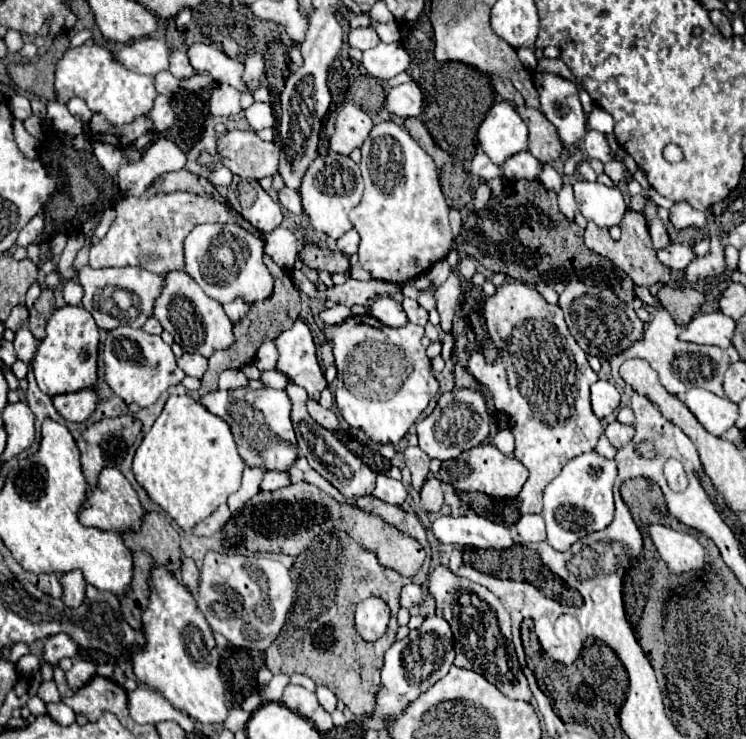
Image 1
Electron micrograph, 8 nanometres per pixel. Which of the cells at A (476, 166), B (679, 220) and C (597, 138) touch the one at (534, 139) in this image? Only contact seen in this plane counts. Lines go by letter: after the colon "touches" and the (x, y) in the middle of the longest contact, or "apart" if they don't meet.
A: apart
B: apart
C: apart

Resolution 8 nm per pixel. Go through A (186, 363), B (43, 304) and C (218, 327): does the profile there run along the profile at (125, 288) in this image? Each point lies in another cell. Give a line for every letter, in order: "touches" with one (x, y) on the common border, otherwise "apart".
A: apart
B: apart
C: touches (159, 296)

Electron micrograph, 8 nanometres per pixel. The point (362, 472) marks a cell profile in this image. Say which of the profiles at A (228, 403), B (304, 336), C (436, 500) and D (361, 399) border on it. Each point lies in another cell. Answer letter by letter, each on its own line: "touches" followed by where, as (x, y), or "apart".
A: touches (292, 423)
B: touches (302, 387)
C: apart
D: apart

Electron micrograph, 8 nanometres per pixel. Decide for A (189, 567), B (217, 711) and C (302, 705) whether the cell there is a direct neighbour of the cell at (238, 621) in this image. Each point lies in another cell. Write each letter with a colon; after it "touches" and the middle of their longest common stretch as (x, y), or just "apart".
A: touches (199, 582)
B: touches (203, 614)
C: apart

